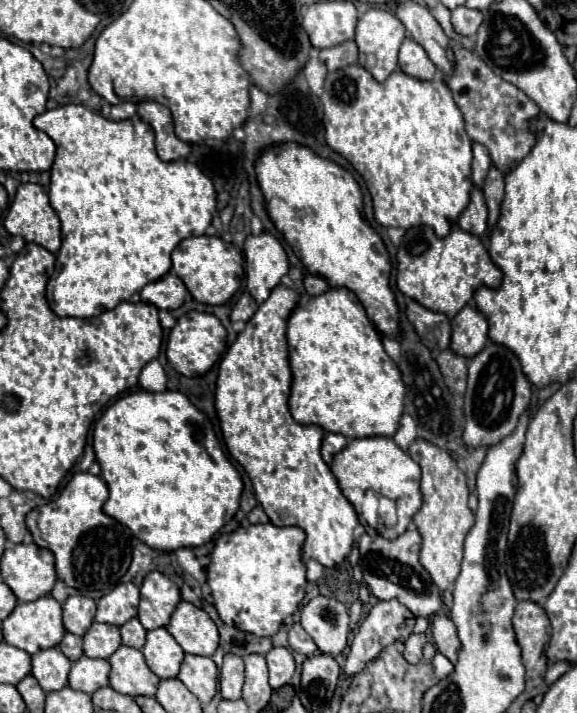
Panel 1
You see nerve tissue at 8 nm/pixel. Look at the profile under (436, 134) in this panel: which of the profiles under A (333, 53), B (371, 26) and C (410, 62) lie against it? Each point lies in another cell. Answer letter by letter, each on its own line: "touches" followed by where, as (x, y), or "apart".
A: touches (342, 67)
B: touches (373, 75)
C: touches (416, 77)

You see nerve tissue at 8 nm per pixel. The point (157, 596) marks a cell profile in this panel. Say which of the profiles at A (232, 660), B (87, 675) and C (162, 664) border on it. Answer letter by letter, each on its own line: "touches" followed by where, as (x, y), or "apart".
A: apart
B: apart
C: touches (156, 627)

